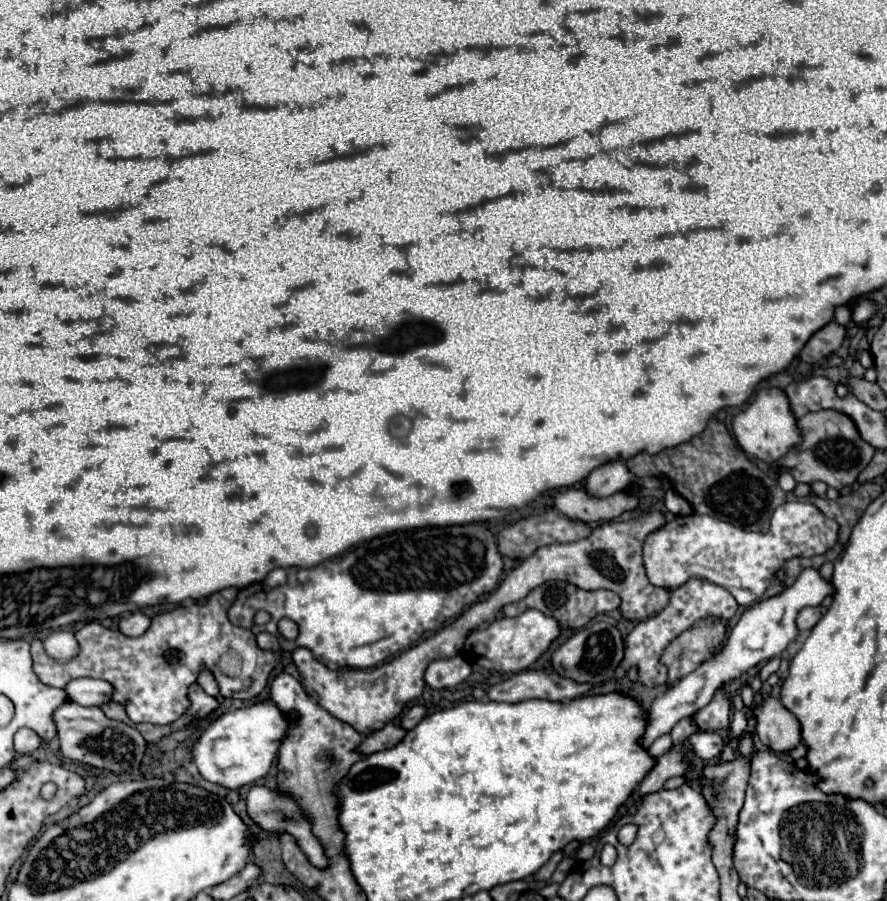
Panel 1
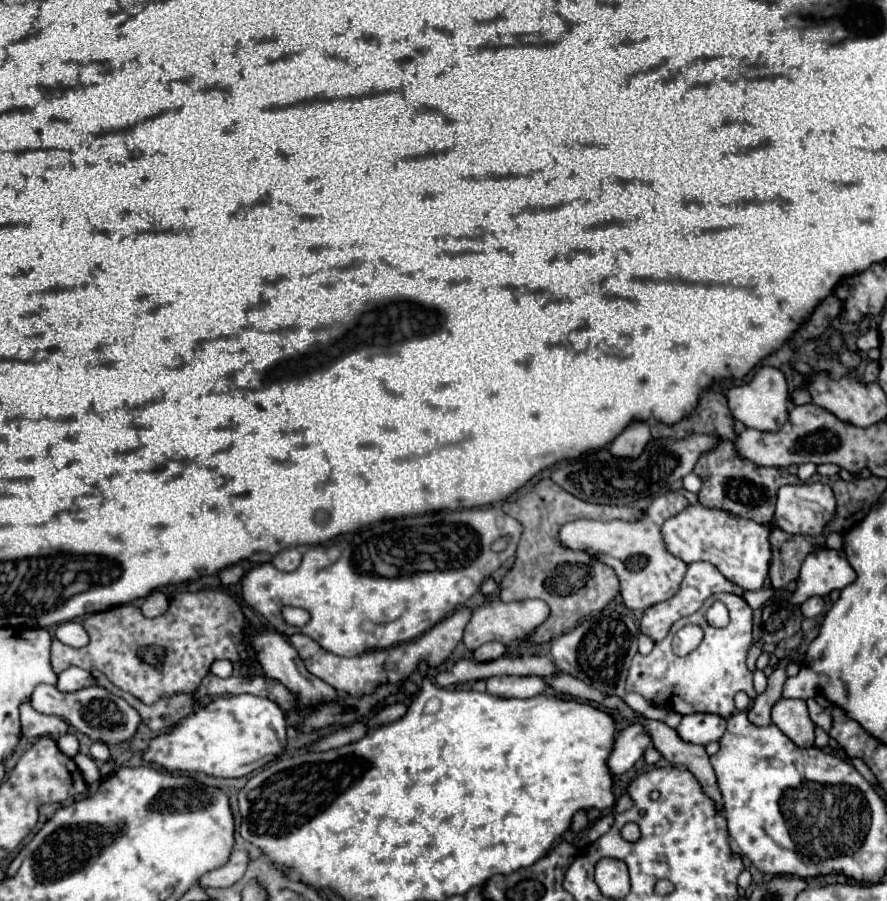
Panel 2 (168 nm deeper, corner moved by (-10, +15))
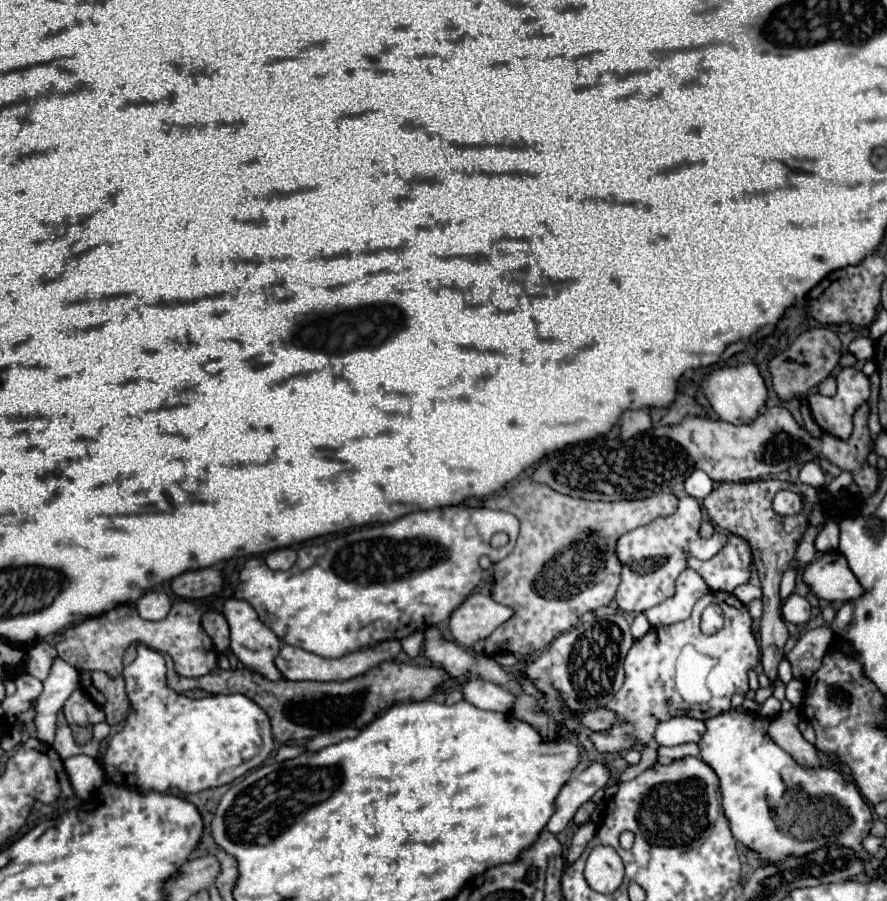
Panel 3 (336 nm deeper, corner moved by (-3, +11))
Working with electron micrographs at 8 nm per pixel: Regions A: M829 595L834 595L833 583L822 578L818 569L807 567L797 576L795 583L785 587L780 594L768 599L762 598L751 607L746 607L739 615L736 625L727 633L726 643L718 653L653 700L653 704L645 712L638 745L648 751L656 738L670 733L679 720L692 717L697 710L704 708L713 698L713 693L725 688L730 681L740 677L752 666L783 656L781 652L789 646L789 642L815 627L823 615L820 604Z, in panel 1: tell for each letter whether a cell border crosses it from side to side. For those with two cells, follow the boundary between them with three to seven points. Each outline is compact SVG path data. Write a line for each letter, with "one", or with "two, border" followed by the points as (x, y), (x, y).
A: two, border (819, 607), (805, 607), (796, 616), (795, 624), (801, 632)

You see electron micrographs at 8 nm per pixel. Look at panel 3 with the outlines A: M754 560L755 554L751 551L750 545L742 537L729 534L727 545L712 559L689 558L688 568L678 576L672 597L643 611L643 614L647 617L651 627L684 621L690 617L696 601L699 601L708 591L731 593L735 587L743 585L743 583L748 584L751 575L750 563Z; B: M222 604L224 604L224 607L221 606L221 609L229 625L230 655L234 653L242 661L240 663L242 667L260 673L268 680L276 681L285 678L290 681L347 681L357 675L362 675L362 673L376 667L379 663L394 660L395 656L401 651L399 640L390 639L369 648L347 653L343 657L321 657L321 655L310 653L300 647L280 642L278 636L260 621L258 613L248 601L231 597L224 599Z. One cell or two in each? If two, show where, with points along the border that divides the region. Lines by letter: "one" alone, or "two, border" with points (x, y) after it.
A: two, border (688, 568), (691, 568), (711, 589)
B: two, border (282, 643), (273, 658), (273, 663), (283, 677)

